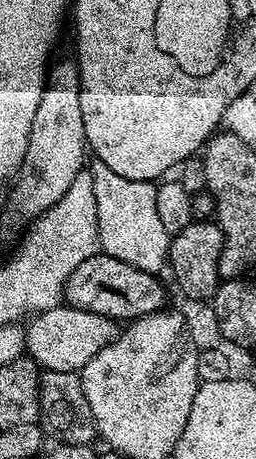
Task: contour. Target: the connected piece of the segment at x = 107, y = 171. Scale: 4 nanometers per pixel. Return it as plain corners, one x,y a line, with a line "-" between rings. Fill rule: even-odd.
97,160
89,163
88,172
92,176
92,192
96,192
96,220
101,253
116,260
124,260
124,264
132,264
132,268
140,268
155,276
161,275
161,270
165,271
168,266
172,236
156,213
158,186
154,182
116,176
108,164

